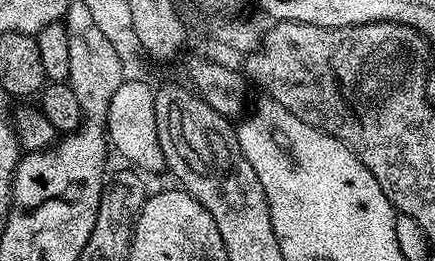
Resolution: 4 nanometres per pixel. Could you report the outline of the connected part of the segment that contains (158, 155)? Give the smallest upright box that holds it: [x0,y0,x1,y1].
[106,78,167,172]

